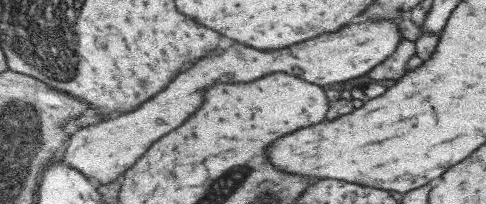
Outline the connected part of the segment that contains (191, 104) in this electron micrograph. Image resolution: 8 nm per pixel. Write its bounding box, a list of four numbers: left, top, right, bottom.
[63,19,404,184]

